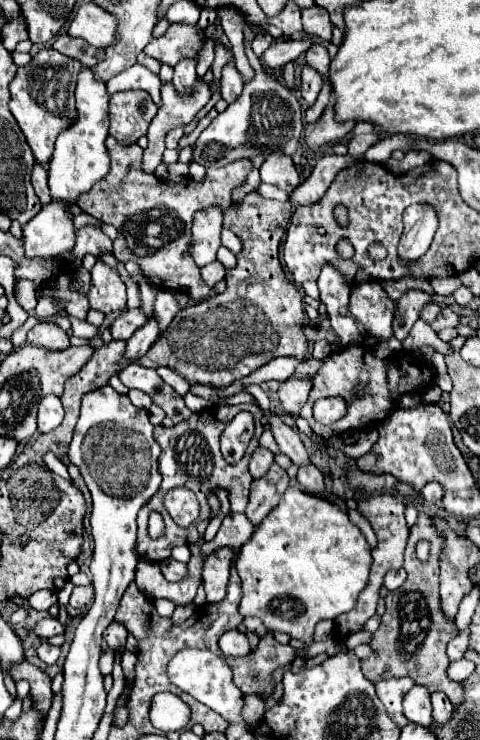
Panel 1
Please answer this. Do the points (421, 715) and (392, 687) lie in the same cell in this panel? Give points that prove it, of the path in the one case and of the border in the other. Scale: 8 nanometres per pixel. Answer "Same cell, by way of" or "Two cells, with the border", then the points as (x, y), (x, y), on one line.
Two cells, with the border (408, 721), (403, 712), (402, 701), (407, 692), (416, 685)

